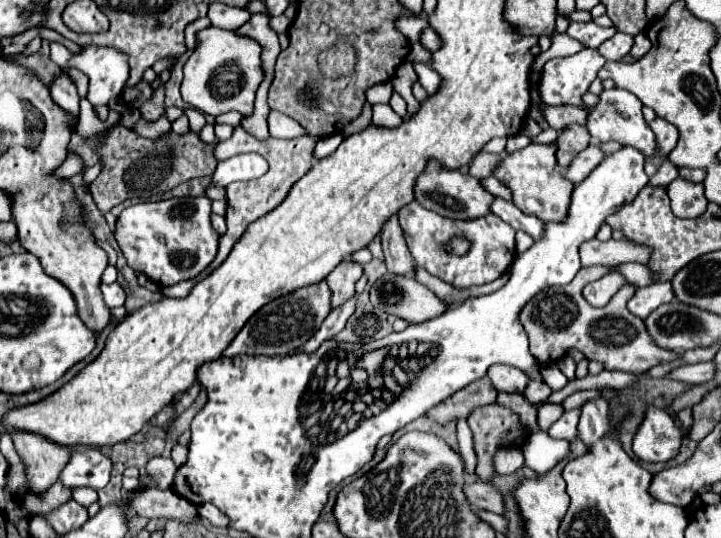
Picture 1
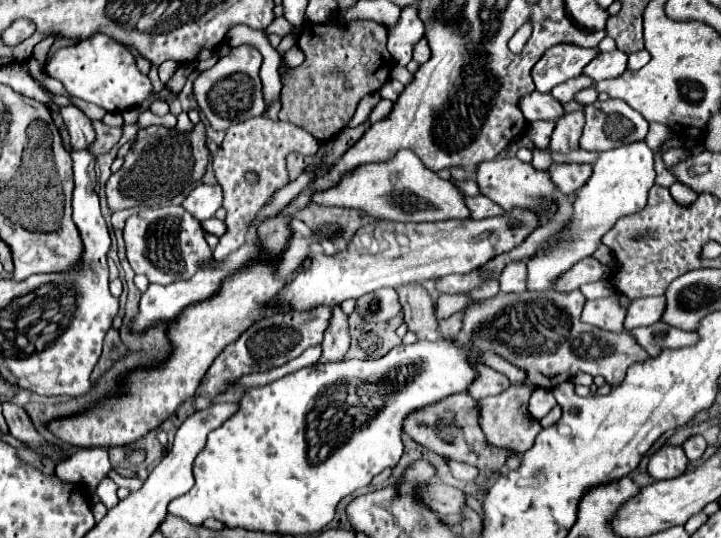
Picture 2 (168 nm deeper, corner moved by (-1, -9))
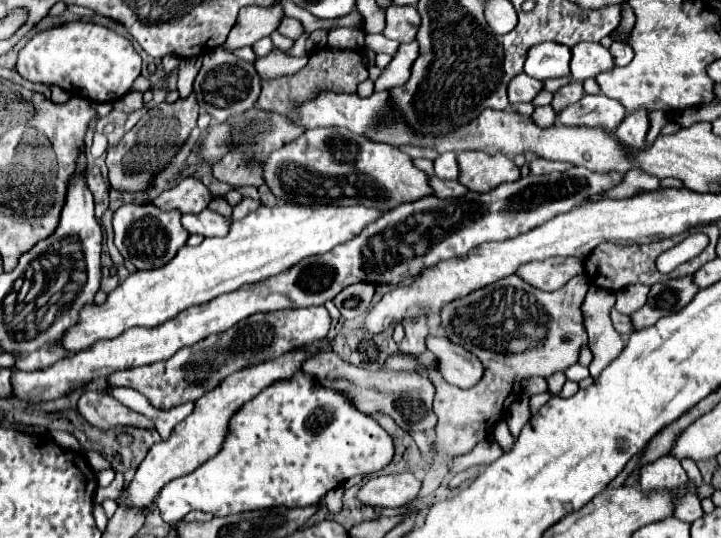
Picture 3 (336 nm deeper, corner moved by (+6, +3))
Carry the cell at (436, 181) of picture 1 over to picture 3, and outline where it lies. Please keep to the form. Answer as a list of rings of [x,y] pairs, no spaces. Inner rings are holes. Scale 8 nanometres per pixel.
[[[315,128],[303,132],[297,140],[285,144],[283,148],[269,154],[263,160],[263,182],[277,198],[295,202],[299,206],[373,206],[373,208],[395,208],[405,202],[415,202],[433,192],[429,186],[429,176],[417,170],[411,158],[395,146],[371,142],[363,136],[353,136],[347,128]]]

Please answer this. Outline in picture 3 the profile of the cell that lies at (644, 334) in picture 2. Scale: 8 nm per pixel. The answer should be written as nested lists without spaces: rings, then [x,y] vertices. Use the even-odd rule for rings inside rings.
[[[615,308],[611,310],[611,322],[613,322],[615,330],[617,330],[619,334],[623,334],[623,336],[629,336],[629,334],[633,332],[633,328],[631,328],[631,318],[625,316],[625,314],[621,314],[621,312],[617,312]]]

